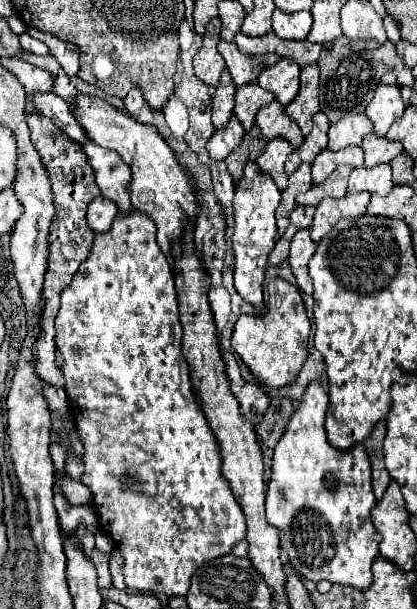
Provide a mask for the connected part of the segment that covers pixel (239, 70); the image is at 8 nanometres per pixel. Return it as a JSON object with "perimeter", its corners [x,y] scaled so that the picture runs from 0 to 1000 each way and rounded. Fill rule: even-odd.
{"perimeter":[[[528,67],[523,84],[537,94],[542,113],[552,117],[566,143],[580,143],[590,136],[614,136],[628,113],[652,110],[657,103],[671,100],[667,90],[614,90],[614,94],[585,90],[571,84],[561,71],[547,71],[547,67]]]}

